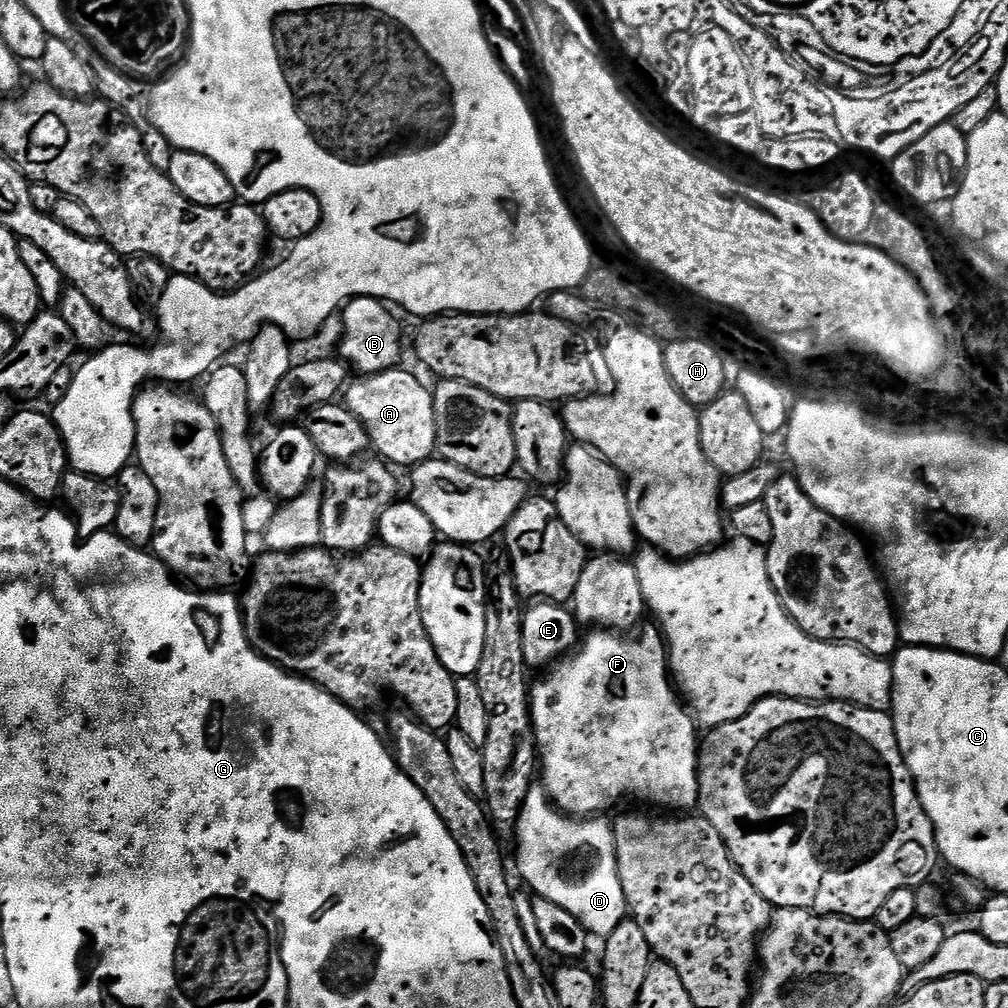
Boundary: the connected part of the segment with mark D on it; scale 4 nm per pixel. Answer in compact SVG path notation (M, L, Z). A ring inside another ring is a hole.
M534 786L526 794L526 802L520 811L519 820L514 825L514 832L520 835L520 872L539 899L554 902L554 906L562 906L562 910L570 910L570 914L574 914L574 918L578 918L578 922L582 922L584 929L593 937L608 937L614 926L626 919L628 903L622 894L618 878L616 845L613 843L614 828L609 821L607 824L604 818L565 818L554 807L543 787ZM576 848L596 848L596 861L593 862L588 876L582 877L581 880L571 880L570 877L564 876L564 859L574 855Z

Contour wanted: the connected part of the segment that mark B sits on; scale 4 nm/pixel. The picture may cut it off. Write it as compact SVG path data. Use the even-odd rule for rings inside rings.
M356 296L348 301L342 309L344 316L344 337L340 340L339 355L353 369L360 371L361 377L376 376L380 372L389 372L391 368L397 367L401 363L400 355L404 352L404 332L400 329L398 321L392 317L393 309L383 300L375 300L372 296Z

